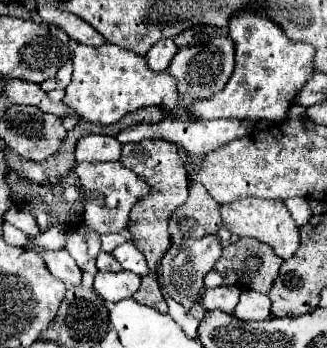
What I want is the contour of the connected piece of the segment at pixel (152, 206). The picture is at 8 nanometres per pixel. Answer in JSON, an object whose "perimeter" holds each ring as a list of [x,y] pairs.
{"perimeter":[[[144,139],[140,143],[126,143],[122,147],[120,161],[122,161],[124,167],[128,167],[140,179],[144,179],[150,187],[150,195],[140,199],[132,207],[130,221],[128,221],[128,231],[134,237],[134,245],[142,251],[148,267],[150,267],[148,275],[142,277],[140,289],[132,297],[142,305],[148,305],[148,307],[152,307],[160,313],[166,313],[168,307],[166,307],[166,301],[164,301],[164,297],[160,293],[160,287],[158,287],[158,261],[166,255],[166,251],[172,245],[170,233],[168,233],[168,221],[172,217],[172,211],[186,201],[188,175],[186,175],[186,169],[182,167],[182,161],[178,159],[176,145],[168,143],[168,141],[162,141],[162,139]]]}

